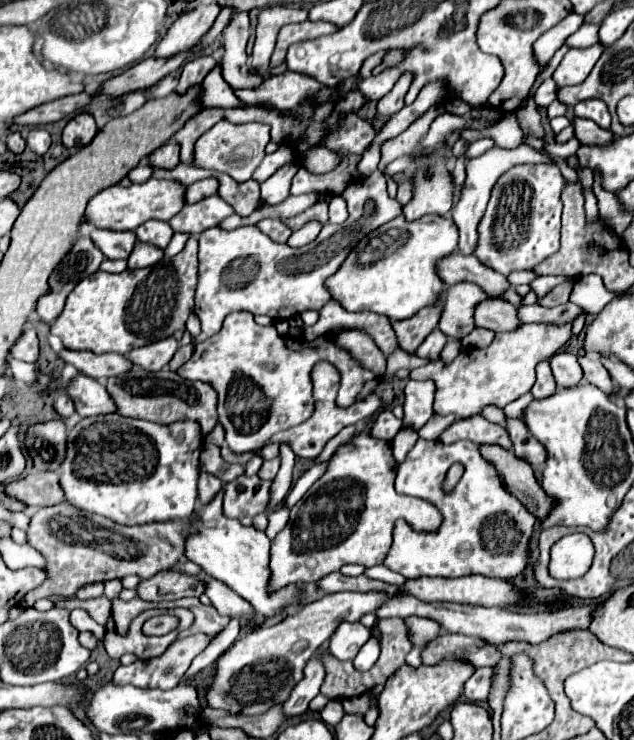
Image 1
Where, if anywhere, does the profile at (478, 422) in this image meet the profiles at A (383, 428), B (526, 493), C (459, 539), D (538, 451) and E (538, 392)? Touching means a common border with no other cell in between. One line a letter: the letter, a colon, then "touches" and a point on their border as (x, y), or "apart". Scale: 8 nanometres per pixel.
A: apart
B: touches (497, 445)
C: touches (461, 440)
D: touches (509, 437)
E: apart

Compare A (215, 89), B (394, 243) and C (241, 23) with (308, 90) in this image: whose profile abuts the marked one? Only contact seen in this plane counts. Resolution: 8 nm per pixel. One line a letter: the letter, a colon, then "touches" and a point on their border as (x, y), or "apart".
A: touches (240, 99)
B: apart
C: touches (249, 88)

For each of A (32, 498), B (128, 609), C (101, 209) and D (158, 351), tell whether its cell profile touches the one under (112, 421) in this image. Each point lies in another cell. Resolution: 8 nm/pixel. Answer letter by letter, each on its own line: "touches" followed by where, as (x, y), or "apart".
A: touches (61, 486)
B: apart
C: apart
D: apart

